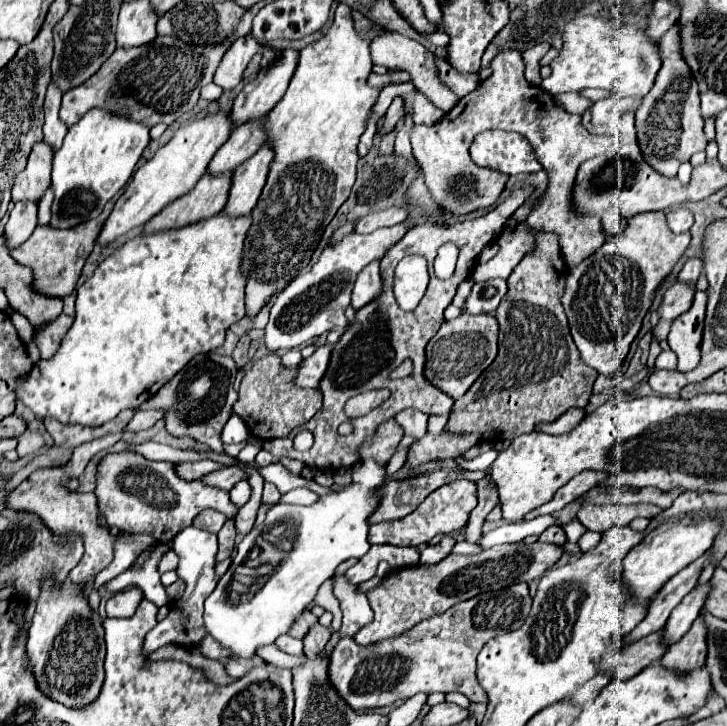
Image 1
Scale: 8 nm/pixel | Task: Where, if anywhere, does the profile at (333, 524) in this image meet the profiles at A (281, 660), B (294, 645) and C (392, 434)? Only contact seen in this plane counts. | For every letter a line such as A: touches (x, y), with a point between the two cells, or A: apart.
A: touches (261, 646)
B: touches (279, 635)
C: touches (374, 459)

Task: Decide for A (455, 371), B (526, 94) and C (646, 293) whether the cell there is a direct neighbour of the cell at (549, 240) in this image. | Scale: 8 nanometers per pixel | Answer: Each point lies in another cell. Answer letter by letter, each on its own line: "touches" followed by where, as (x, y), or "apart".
A: touches (491, 362)
B: touches (536, 246)
C: touches (569, 328)

